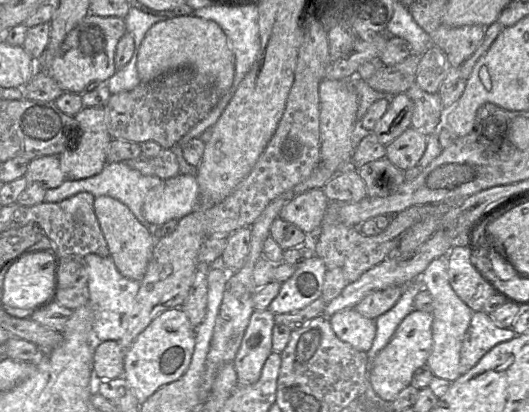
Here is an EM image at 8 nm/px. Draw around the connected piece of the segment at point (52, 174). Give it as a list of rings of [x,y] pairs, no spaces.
[[[41,156],[29,162],[24,176],[29,183],[39,184],[45,190],[54,189],[66,180],[58,156]]]

